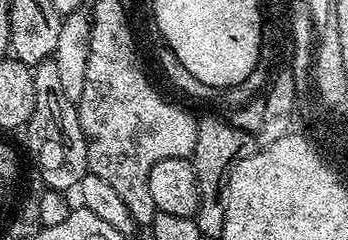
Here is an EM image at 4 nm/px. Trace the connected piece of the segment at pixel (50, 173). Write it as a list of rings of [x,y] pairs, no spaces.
[[[53,59],[34,68],[34,85],[36,86],[36,102],[32,110],[32,118],[26,124],[26,148],[32,159],[38,163],[42,171],[43,185],[47,189],[69,193],[77,189],[78,184],[88,171],[86,166],[86,139],[78,121],[78,106],[64,94],[60,83],[59,71]]]

